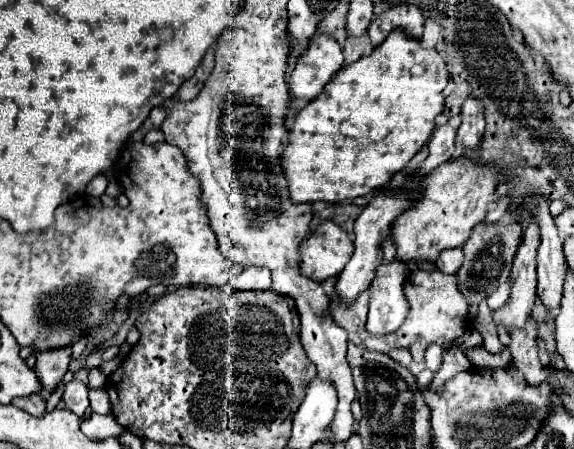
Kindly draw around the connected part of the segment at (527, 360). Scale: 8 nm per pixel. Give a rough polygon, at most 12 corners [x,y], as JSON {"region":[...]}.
{"region":[[537,326],[509,332],[513,360],[507,368],[539,386],[545,376],[537,358]]}

